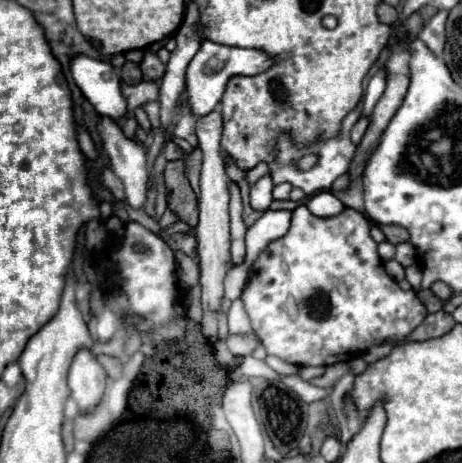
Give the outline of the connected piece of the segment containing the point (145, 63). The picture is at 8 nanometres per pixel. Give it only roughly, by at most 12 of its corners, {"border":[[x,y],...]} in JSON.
{"border":[[144,52],[140,70],[146,82],[164,76],[164,64],[154,52]]}

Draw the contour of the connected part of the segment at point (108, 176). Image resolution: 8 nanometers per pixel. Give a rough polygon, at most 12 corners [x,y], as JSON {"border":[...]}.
{"border":[[102,170],[102,184],[124,200],[124,186],[112,170]]}

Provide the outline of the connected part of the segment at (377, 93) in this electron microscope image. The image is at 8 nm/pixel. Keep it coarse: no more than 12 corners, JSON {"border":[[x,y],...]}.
{"border":[[384,70],[370,78],[362,98],[362,116],[370,116],[386,88]]}

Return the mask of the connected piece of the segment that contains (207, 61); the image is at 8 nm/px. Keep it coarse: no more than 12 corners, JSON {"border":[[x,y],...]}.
{"border":[[204,40],[186,70],[196,116],[212,112],[236,76],[272,66],[260,50]]}

